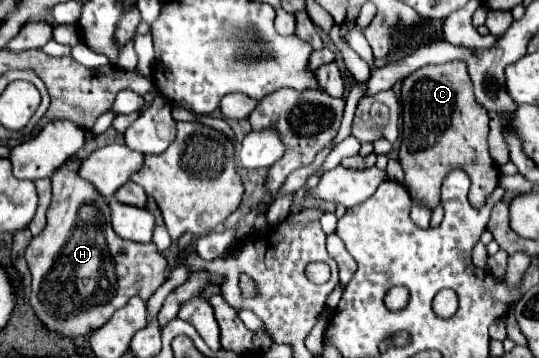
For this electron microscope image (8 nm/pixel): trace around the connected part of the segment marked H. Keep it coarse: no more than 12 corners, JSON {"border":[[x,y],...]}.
{"border":[[74,154],[26,248],[30,306],[88,336],[166,282],[158,248],[118,238]]}

